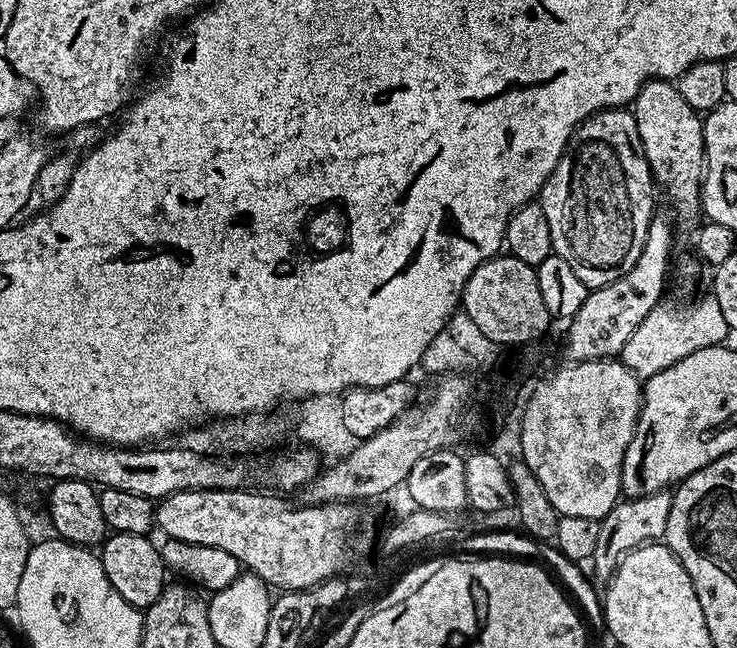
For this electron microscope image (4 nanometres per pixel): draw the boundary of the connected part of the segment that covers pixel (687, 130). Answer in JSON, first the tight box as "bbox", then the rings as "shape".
{"bbox":[634,80,704,212],"shape":[[[650,80],[634,101],[634,115],[638,126],[638,138],[646,154],[646,162],[652,171],[653,181],[668,195],[668,200],[680,212],[692,212],[701,207],[700,190],[704,183],[704,122],[701,113],[694,111],[682,94],[678,94],[675,83],[667,80]]]}

